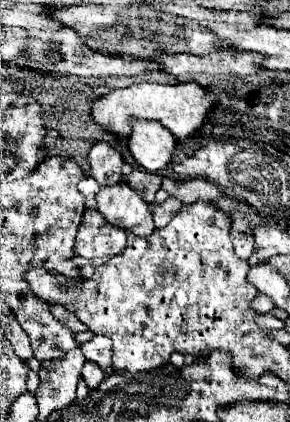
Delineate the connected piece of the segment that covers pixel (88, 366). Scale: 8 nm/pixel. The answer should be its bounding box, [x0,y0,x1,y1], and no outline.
[82,362,104,390]

